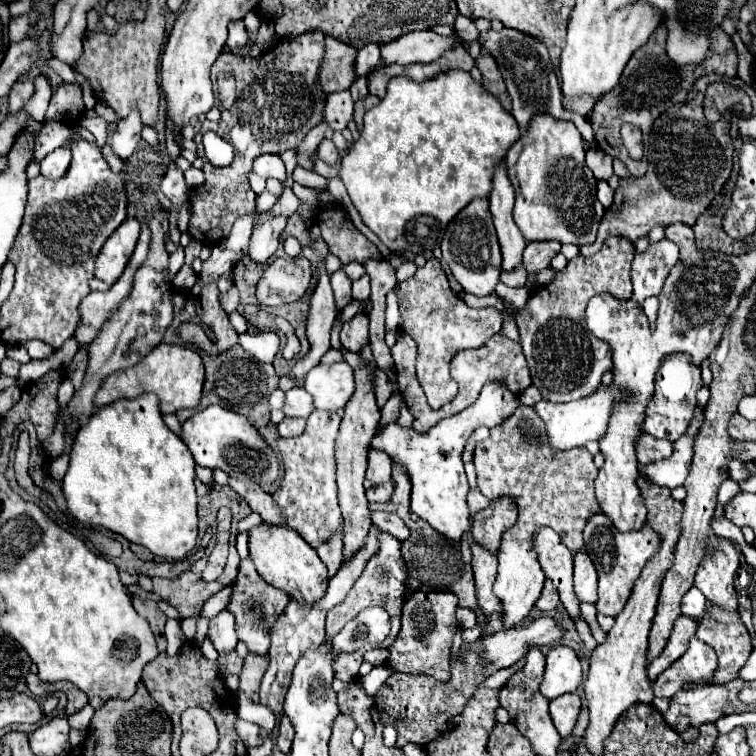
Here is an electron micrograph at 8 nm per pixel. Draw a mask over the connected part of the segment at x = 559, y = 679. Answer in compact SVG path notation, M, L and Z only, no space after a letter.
M556 644L546 654L546 672L540 684L540 694L548 700L574 692L582 680L580 660L570 646Z

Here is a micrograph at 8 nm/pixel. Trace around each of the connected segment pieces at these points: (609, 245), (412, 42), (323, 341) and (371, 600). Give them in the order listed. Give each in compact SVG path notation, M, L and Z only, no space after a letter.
M610 236L594 256L576 256L564 270L554 270L552 282L532 290L526 306L514 314L532 384L540 390L544 400L572 402L586 398L586 394L598 390L602 374L612 368L608 344L598 340L584 326L584 310L588 300L600 292L612 294L620 300L632 296L632 260L634 244Z
M432 30L410 32L394 42L384 44L382 60L386 60L386 64L430 64L436 58L440 58L446 50L452 50L452 46L456 46L458 42L460 38L456 34L440 36Z
M320 260L316 266L320 278L308 302L308 318L306 318L306 338L310 342L310 350L290 368L288 376L294 380L304 378L308 370L318 366L320 358L330 350L330 328L336 318L336 302L334 302L330 278L326 274L326 260Z
M386 532L380 534L378 554L370 558L370 562L366 564L366 570L356 580L356 584L348 592L346 600L328 612L326 624L346 624L366 606L384 606L392 620L392 634L396 634L400 630L400 612L402 612L402 604L404 604L404 594L408 592L408 566L404 566L404 556L400 554L400 546L402 546L402 542L392 538L390 534L386 534Z

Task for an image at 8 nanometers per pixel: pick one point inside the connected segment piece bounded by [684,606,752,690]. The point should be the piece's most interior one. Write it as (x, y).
(725, 632)

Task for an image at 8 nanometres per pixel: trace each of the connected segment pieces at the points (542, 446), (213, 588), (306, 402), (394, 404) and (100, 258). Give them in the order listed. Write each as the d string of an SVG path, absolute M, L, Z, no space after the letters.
M520 406L502 424L490 428L490 438L476 444L474 466L478 472L480 492L490 500L510 496L518 504L520 512L516 524L502 536L498 550L498 576L494 582L494 594L500 598L502 624L506 630L514 628L530 614L546 580L532 548L532 534L542 526L550 526L572 552L584 546L582 528L596 510L600 512L594 496L594 478L598 468L586 448L552 452L546 442L544 424L536 418L534 408L530 406Z
M230 542L230 556L226 562L226 570L218 580L202 582L200 568L198 568L198 572L196 572L196 568L190 568L176 578L158 578L158 576L152 578L152 582L154 582L152 592L158 594L170 606L174 606L178 610L180 618L198 616L204 602L210 596L214 596L224 586L234 582L234 578L238 574L238 564L240 564L240 556L234 548L234 542Z
M292 388L286 392L286 400L284 400L284 408L282 412L288 418L308 418L312 414L314 406L312 406L312 396L304 390L304 388Z
M394 394L382 408L382 418L380 418L380 426L384 426L384 422L392 422L396 420L400 414L400 398Z
M128 218L108 236L108 242L102 246L100 254L96 256L94 276L98 280L104 280L106 284L114 284L120 278L122 270L126 268L134 252L138 234L140 234L138 220Z

